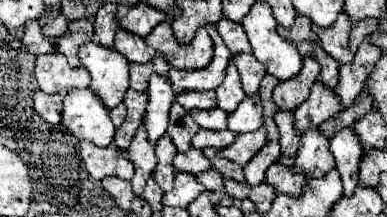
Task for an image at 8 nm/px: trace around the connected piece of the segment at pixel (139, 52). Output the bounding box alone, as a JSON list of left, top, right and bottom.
[112,30,156,64]

